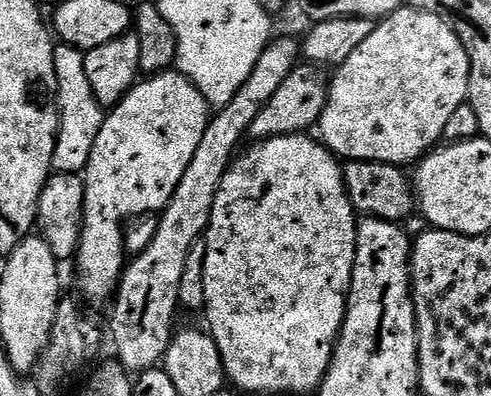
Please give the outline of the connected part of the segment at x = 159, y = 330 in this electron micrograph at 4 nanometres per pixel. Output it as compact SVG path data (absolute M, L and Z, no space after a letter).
M276 37L270 41L251 77L243 84L243 90L239 90L231 103L210 119L203 139L191 158L191 165L184 171L171 202L158 217L153 240L126 265L115 293L111 334L116 352L114 355L128 373L140 374L156 367L164 359L173 337L173 316L179 310L179 282L182 281L191 246L200 241L209 227L215 194L218 193L223 174L232 164L241 140L246 139L259 111L263 110L263 106L275 96L275 91L296 68L300 56L300 43L296 39Z

